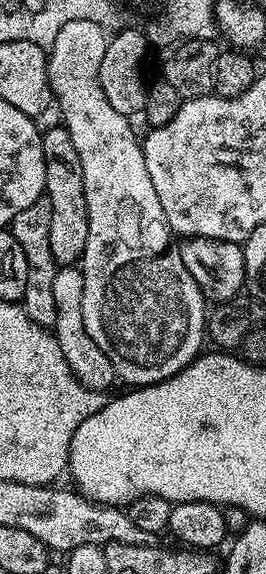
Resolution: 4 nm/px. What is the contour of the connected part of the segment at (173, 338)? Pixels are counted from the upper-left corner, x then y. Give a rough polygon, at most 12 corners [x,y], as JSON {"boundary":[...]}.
{"boundary":[[68,21],[49,86],[83,163],[83,327],[126,386],[207,341],[106,26]]}

